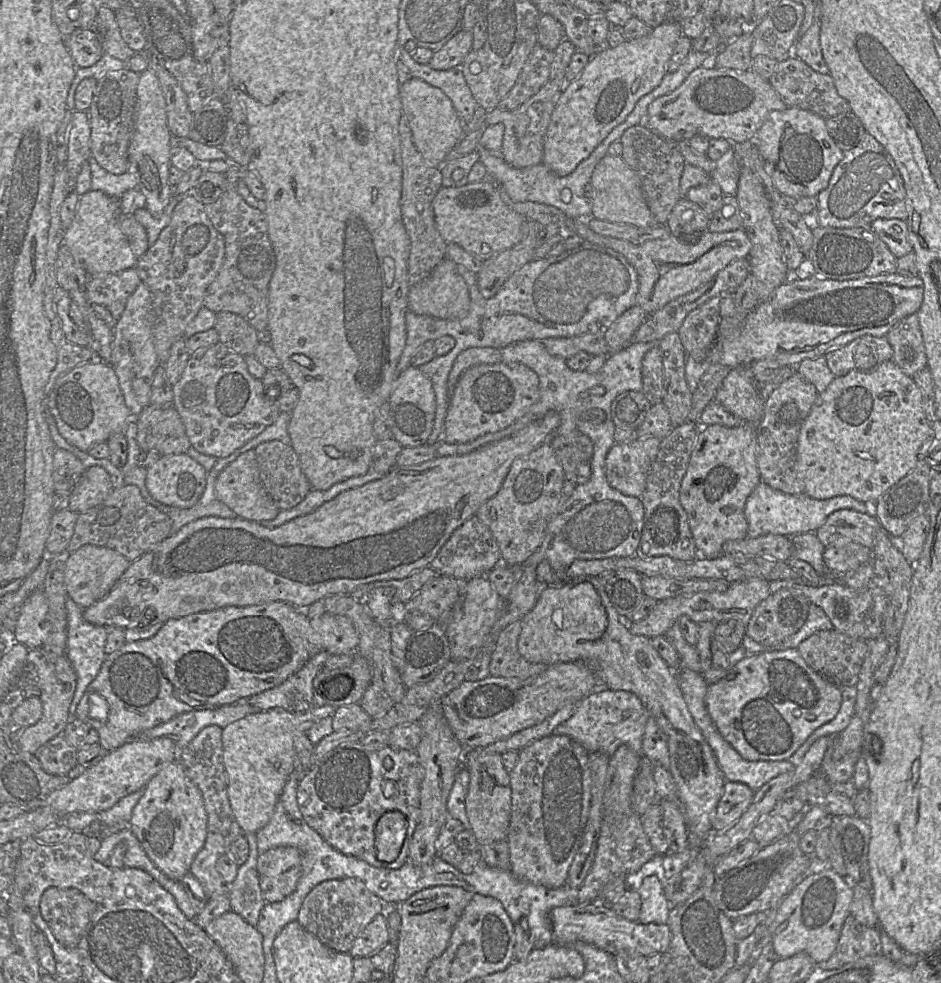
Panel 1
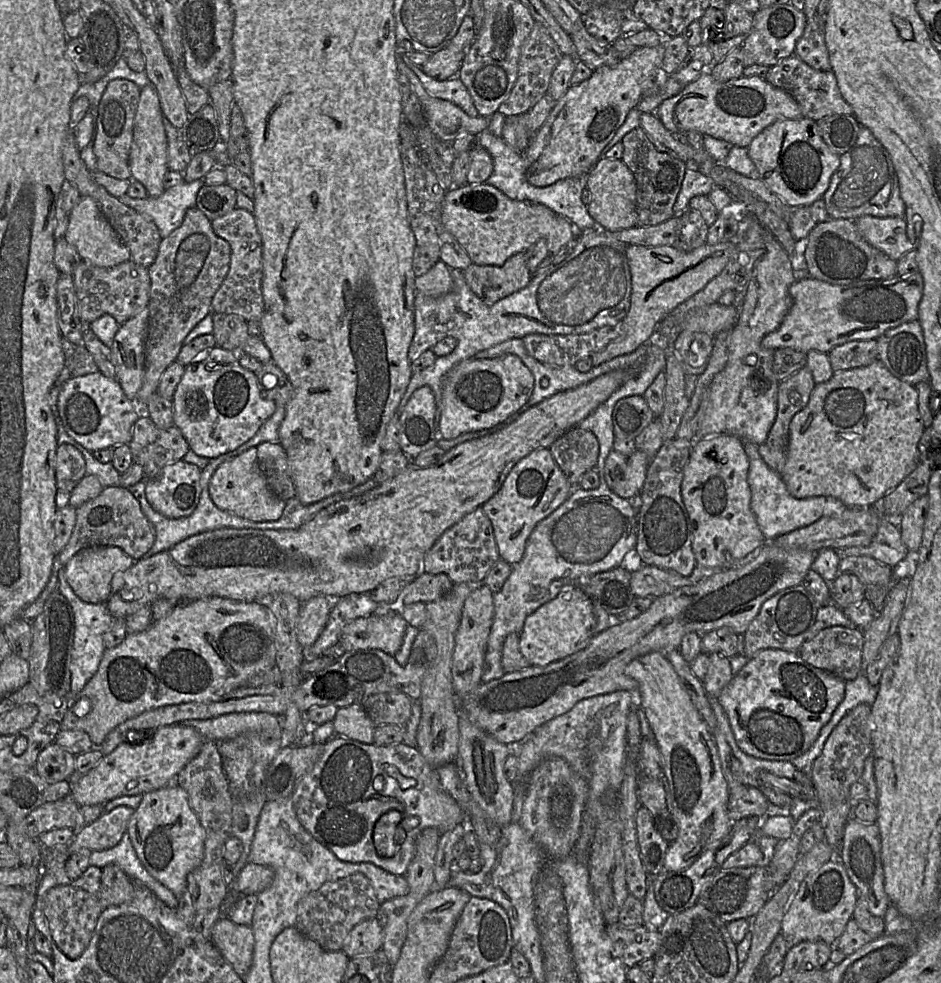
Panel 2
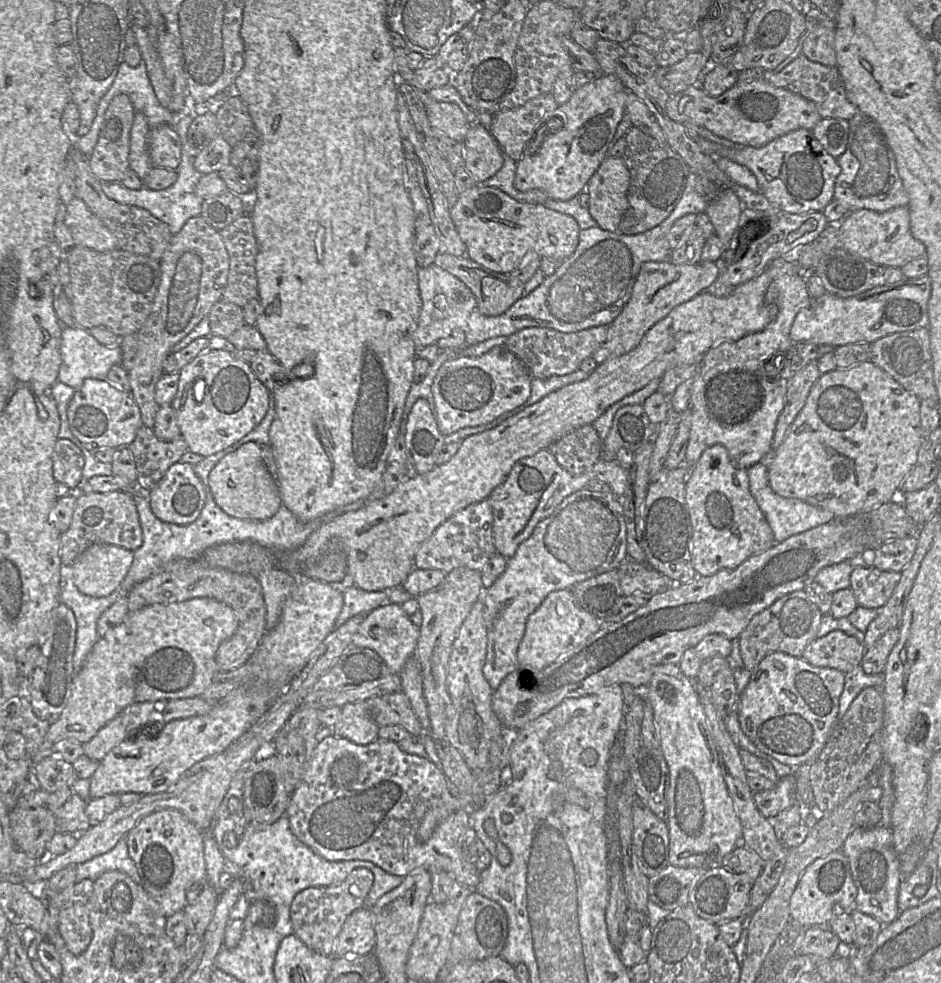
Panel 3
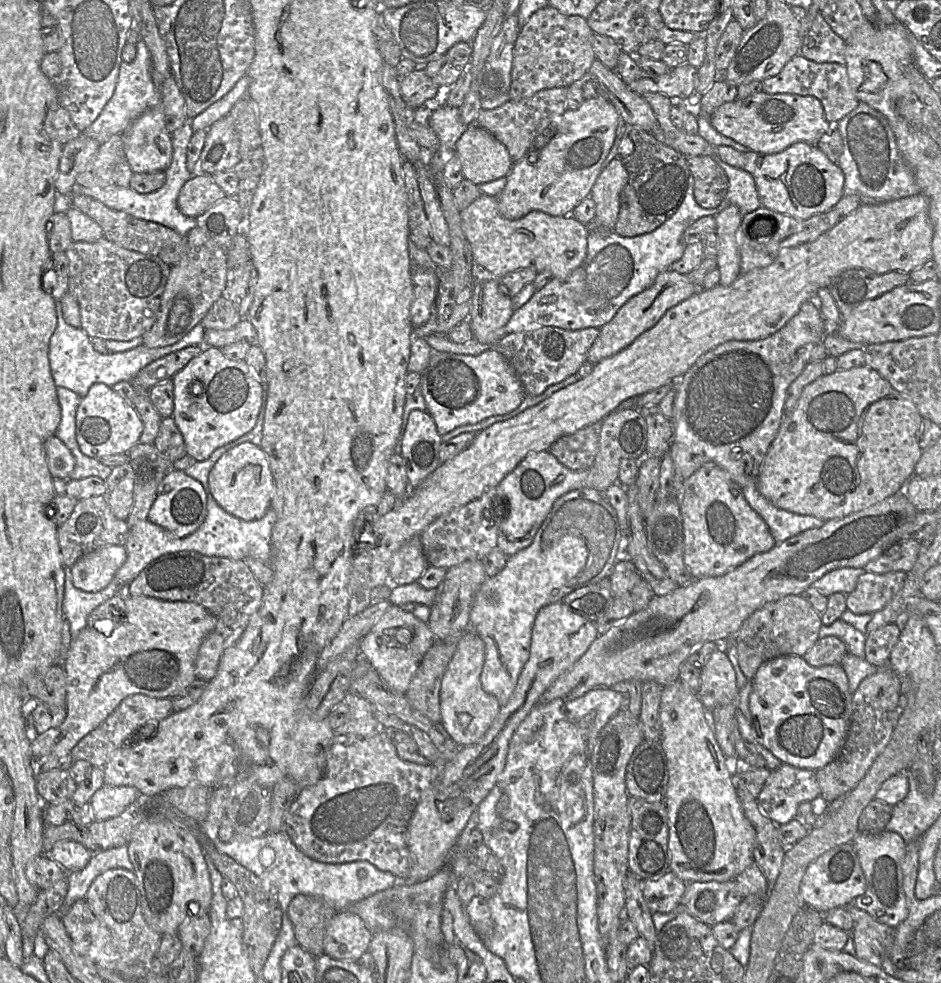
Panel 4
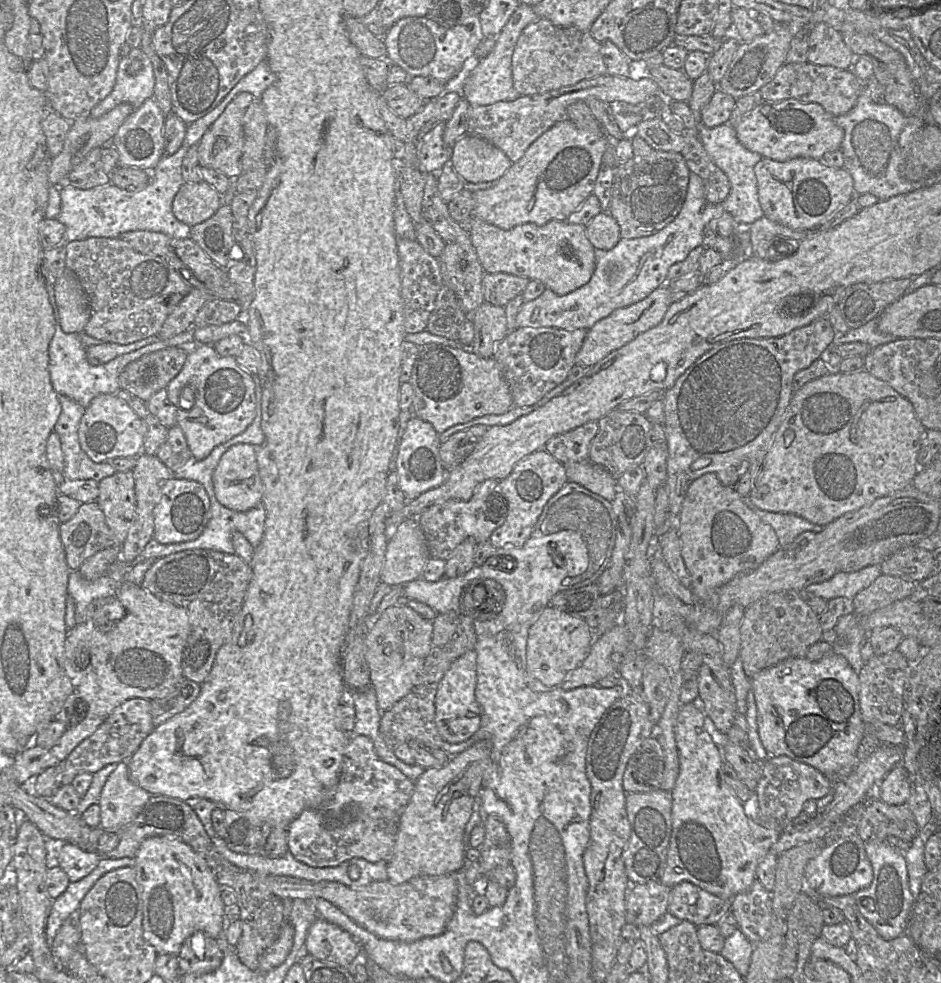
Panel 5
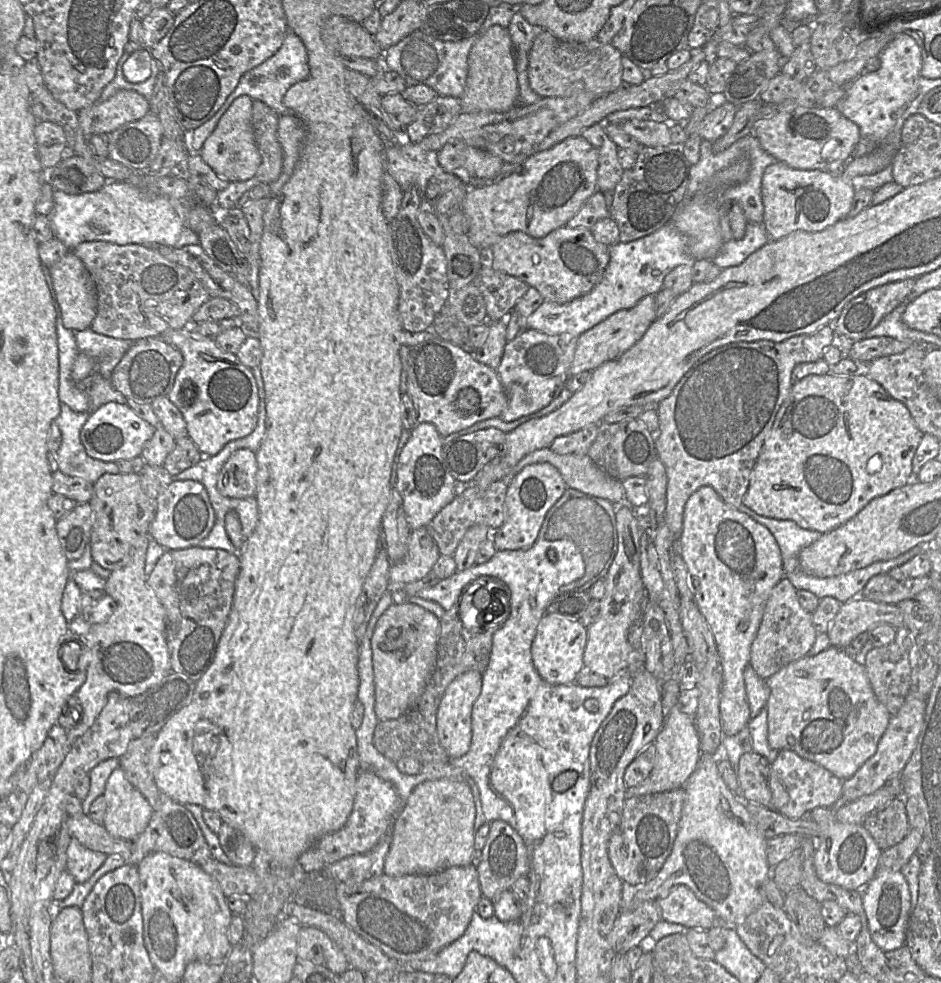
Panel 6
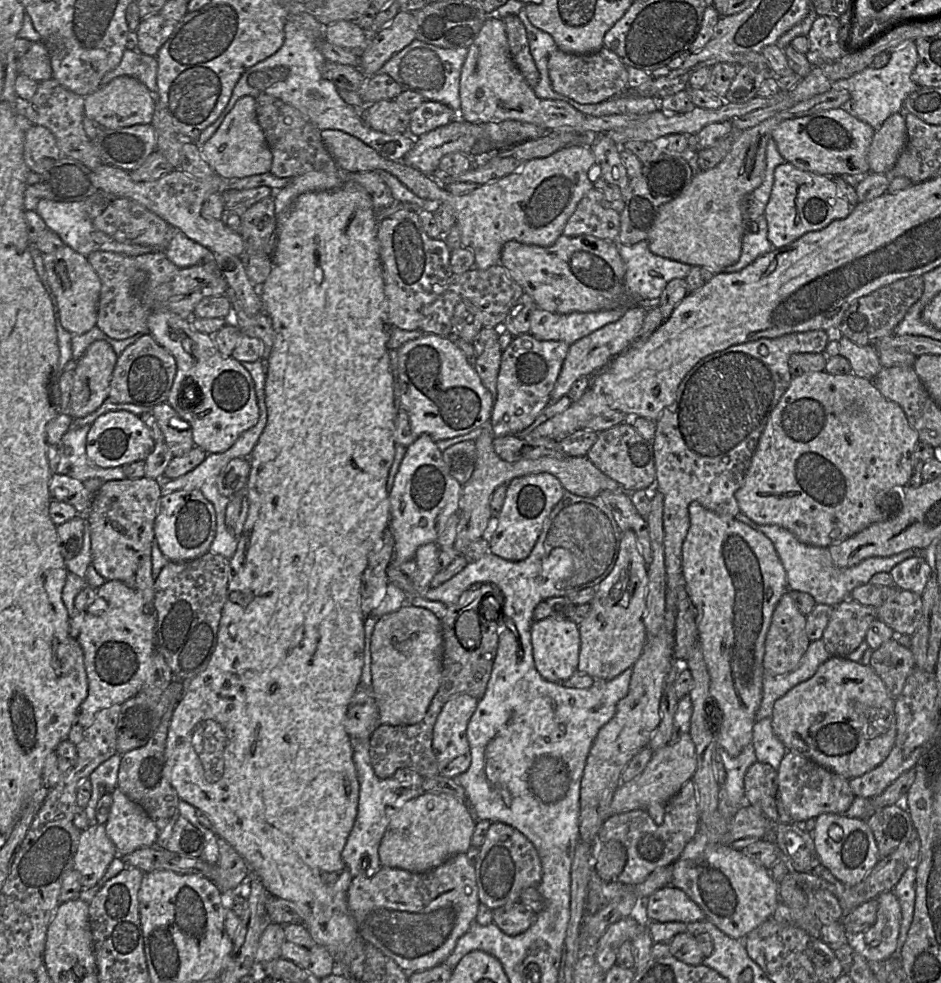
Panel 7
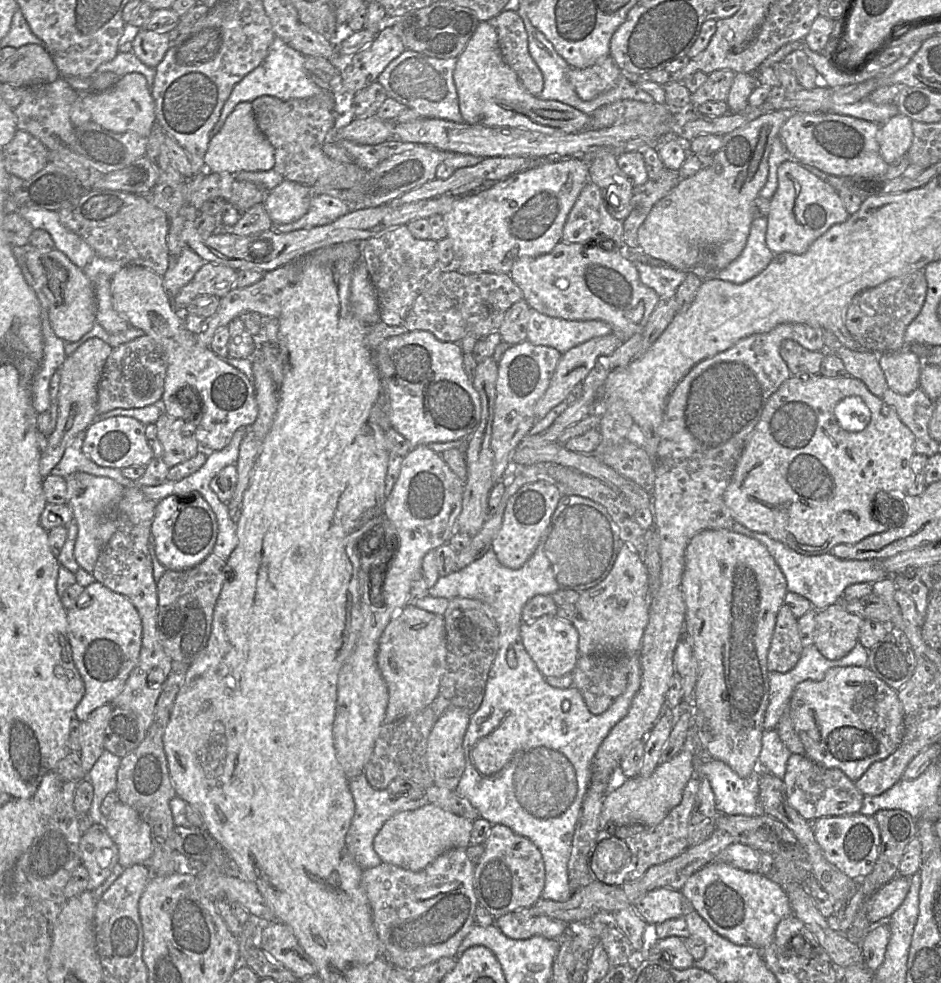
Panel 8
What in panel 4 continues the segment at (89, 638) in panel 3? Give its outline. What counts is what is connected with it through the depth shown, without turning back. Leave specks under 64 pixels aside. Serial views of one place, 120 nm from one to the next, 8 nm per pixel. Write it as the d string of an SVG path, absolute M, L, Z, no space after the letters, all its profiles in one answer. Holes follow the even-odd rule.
M65 567L65 590L63 601L64 618L70 624L71 638L74 639L87 626L90 613L100 604L120 593L114 579L98 592L85 592L73 585L71 567Z

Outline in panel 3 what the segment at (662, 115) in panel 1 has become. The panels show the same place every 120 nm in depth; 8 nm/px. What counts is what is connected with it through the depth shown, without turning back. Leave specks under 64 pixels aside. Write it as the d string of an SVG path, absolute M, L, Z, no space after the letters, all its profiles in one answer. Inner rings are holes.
M764 81L737 82L717 97L707 95L697 84L683 92L671 95L666 104L670 119L685 124L693 123L713 134L745 146L761 147L770 141L797 129L813 130L822 119L814 102L772 86Z

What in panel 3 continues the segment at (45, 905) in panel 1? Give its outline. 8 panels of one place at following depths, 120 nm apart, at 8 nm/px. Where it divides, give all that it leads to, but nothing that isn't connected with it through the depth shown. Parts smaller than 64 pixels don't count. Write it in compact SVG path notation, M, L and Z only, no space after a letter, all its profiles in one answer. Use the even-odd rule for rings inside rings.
M66 903L62 906L58 919L59 932L66 948L74 955L85 952L93 937L86 907L80 903Z

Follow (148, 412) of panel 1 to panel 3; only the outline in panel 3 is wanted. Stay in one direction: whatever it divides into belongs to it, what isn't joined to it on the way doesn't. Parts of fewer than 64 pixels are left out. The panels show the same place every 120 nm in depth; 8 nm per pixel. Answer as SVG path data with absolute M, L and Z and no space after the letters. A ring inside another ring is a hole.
M142 425L136 438L128 446L133 455L138 490L150 492L164 477L168 469L180 462L188 451L188 445L183 437L170 442L157 438L153 429Z

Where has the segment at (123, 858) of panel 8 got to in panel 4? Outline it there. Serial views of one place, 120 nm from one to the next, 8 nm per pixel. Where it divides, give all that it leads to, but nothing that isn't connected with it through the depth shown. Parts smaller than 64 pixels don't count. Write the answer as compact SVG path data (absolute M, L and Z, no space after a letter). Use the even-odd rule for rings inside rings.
M104 784L90 800L94 820L106 821L122 814L140 795L132 786Z

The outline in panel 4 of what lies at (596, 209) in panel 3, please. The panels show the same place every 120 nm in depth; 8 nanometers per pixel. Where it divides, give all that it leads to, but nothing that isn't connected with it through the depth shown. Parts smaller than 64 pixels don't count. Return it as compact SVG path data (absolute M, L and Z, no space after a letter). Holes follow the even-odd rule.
M614 158L602 169L590 197L596 204L594 222L604 230L614 230L620 209L620 193L628 180L622 159Z

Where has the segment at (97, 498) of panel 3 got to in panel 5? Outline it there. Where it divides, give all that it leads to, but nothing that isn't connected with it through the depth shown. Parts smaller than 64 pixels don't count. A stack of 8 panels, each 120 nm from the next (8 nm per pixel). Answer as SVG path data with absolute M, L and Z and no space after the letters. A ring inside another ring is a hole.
M97 501L80 504L71 519L60 523L59 536L70 570L78 570L88 557L116 545Z

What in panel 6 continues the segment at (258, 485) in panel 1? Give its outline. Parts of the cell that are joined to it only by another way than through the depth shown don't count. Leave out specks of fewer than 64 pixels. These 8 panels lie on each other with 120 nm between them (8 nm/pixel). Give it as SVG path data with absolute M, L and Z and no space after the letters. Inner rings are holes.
M249 449L233 452L223 465L217 489L225 497L242 499L256 493L256 454Z

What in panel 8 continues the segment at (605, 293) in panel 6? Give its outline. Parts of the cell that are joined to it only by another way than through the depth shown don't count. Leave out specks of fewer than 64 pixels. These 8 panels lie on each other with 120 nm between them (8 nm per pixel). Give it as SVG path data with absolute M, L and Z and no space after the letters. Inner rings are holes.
M639 261L633 264L638 270L641 282L655 290L659 299L675 297L687 274L671 266L653 266ZM531 309L527 340L533 345L552 347L564 354L592 338L612 332L612 327L602 320L565 320Z

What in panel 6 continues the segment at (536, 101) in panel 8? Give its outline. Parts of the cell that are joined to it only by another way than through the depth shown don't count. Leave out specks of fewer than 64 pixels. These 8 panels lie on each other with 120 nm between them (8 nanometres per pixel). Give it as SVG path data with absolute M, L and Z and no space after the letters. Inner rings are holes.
M493 25L479 32L468 55L468 73L461 102L461 112L506 112L518 104L519 87L513 46L508 28ZM633 119L616 125L644 146L668 146L672 144L670 125L666 122Z

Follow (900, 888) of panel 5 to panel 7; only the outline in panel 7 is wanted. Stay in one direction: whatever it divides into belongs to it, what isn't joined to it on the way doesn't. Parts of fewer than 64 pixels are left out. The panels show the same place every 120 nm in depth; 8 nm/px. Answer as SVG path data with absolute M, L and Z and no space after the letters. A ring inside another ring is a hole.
M893 891L883 892L876 899L876 921L864 932L866 946L862 956L867 961L881 961L893 955L902 918L900 903Z

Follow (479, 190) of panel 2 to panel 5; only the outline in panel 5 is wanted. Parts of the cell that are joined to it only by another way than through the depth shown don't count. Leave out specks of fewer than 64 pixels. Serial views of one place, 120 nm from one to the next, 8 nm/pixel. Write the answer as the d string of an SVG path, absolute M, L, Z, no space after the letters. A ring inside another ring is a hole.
M473 217L466 227L485 273L508 273L529 280L538 280L557 295L563 296L587 284L595 270L595 248L587 238L584 225L551 220L542 226L524 223L510 230L503 230Z

